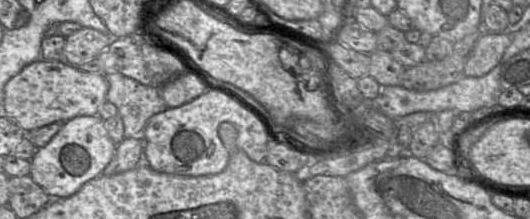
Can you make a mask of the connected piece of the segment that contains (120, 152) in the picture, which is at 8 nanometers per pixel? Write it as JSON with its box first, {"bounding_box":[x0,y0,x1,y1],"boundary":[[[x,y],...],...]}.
{"bounding_box":[102,138,145,174],"boundary":[[[125,138],[119,144],[117,144],[114,156],[103,170],[102,174],[119,174],[132,170],[143,162],[145,162],[143,138]]]}

